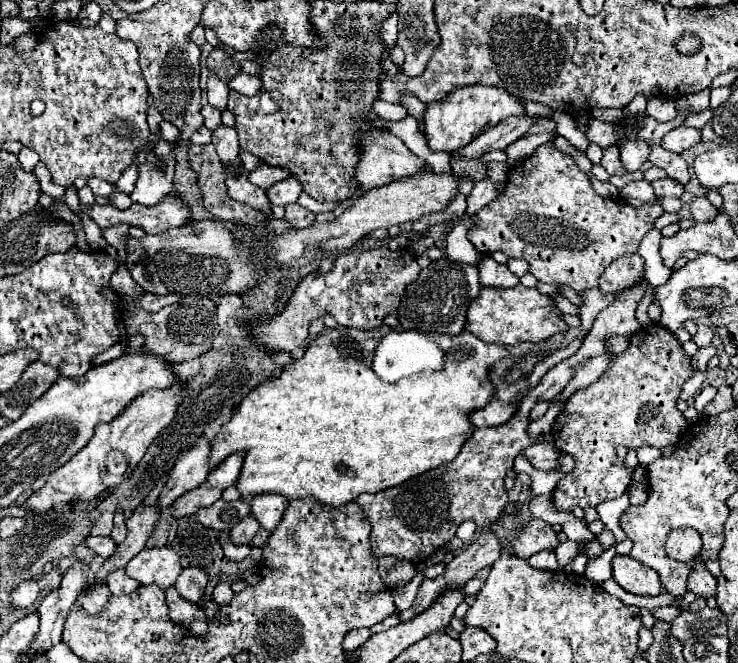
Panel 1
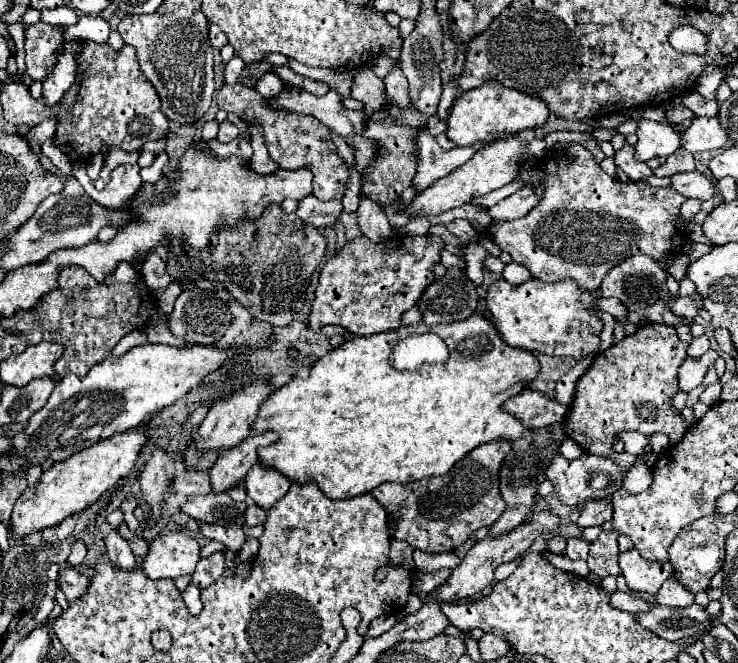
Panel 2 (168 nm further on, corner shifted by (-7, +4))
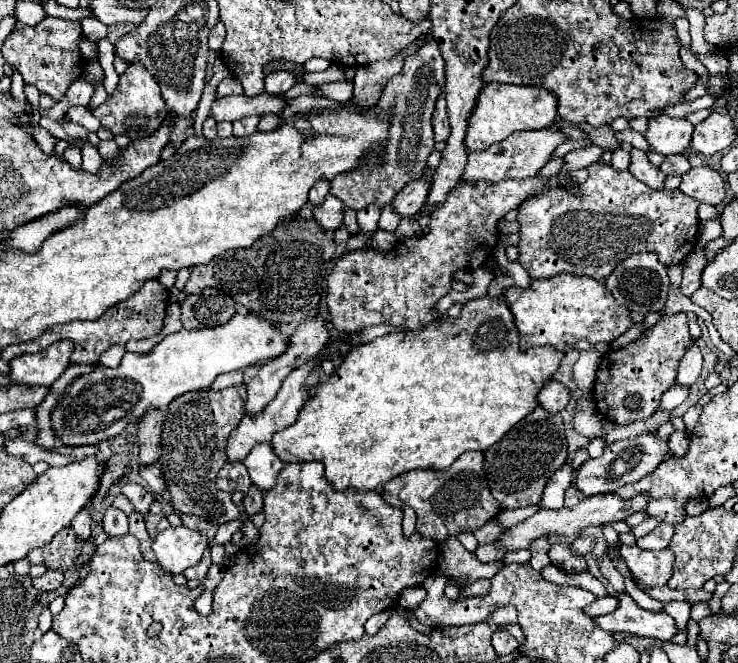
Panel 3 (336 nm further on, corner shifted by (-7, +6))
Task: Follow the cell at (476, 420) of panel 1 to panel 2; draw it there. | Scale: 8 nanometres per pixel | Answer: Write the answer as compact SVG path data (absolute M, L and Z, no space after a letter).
M529 388L507 400L505 410L515 414L523 426L551 426L567 416L567 406Z

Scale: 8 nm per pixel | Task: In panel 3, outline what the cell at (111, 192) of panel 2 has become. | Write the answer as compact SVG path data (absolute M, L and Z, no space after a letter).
M105 140L99 144L99 154L105 162L115 162L119 158L119 146L115 144L115 140Z

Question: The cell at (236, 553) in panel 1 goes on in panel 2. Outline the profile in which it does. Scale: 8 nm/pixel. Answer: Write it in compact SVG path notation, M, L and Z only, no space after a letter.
M201 524L199 526L201 534L207 538L207 540L217 540L217 542L223 542L229 550L237 552L241 550L243 542L245 542L245 534L243 534L243 528L239 524L231 524L231 526L217 526L217 524Z

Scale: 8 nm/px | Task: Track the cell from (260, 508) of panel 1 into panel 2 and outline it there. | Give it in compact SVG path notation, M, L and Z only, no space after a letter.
M255 462L255 466L245 476L245 488L247 496L257 502L257 506L269 510L283 494L289 490L291 482L279 474L277 470L271 470L271 466L263 466Z

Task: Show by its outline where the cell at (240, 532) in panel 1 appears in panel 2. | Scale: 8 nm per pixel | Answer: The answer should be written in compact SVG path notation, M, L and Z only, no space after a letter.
M247 502L247 510L245 510L245 522L247 526L257 526L265 522L267 512L263 508L259 508L255 502Z

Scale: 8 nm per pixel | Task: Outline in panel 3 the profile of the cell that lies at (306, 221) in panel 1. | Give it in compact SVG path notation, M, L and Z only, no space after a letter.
M327 196L323 204L313 208L313 218L323 230L337 230L343 224L345 204L337 196Z

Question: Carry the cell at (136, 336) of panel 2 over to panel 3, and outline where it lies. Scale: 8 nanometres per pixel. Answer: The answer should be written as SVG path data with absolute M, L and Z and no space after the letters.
M117 344L117 346L111 346L109 350L105 350L105 352L101 354L101 358L99 358L99 364L115 368L115 366L121 362L123 354L125 354L125 348L123 348L123 346L119 346L119 344Z

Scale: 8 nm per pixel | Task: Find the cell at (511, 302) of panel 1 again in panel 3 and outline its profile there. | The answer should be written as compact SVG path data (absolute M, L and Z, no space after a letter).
M561 274L547 280L531 280L527 288L505 288L503 298L515 316L521 350L549 344L559 352L569 352L579 340L613 342L633 326L629 312L617 304L605 284L589 276Z

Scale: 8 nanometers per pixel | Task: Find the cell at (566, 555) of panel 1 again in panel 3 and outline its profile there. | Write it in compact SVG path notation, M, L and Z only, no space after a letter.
M577 536L573 542L571 542L571 550L577 554L577 556L585 556L587 552L591 552L595 546L595 538L593 536Z

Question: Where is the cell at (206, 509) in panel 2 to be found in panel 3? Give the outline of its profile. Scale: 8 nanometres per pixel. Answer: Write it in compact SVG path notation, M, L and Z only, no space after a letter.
M237 386L221 392L213 392L209 388L187 392L169 404L169 414L161 434L159 466L165 474L171 502L179 514L193 514L213 524L225 524L241 516L241 510L233 504L231 494L215 488L215 476L227 462L225 442L243 418L243 402L245 386Z

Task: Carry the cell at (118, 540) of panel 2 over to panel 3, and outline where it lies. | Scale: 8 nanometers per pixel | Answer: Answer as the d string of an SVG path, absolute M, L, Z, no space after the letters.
M107 508L105 512L105 518L103 518L103 530L109 538L115 538L115 536L125 536L127 534L127 516L117 510L117 508Z

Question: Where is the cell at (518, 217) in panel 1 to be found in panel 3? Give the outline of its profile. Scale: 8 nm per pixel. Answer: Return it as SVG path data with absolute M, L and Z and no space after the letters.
M591 164L587 168L589 176L577 194L569 194L563 188L547 190L527 202L517 216L519 222L519 264L527 270L531 278L549 278L559 274L577 274L599 280L601 284L613 272L613 268L625 258L639 252L655 252L659 262L665 266L677 266L695 246L695 236L699 228L697 202L677 190L653 190L643 186L631 176L631 172L617 172L607 164Z

